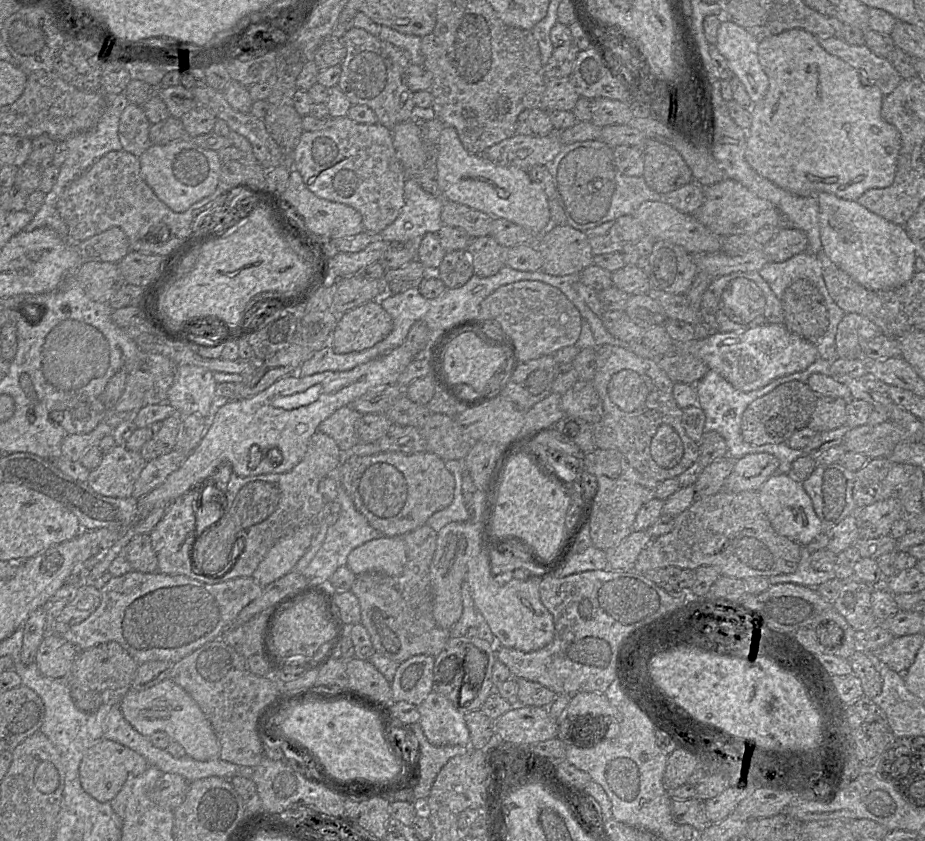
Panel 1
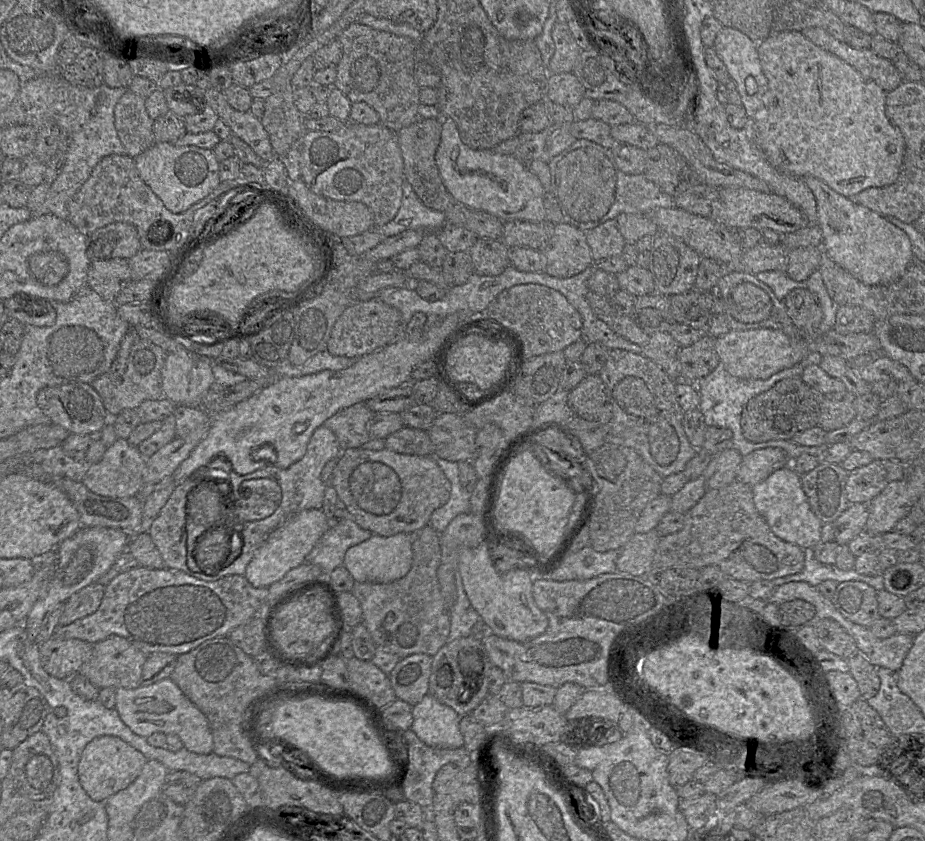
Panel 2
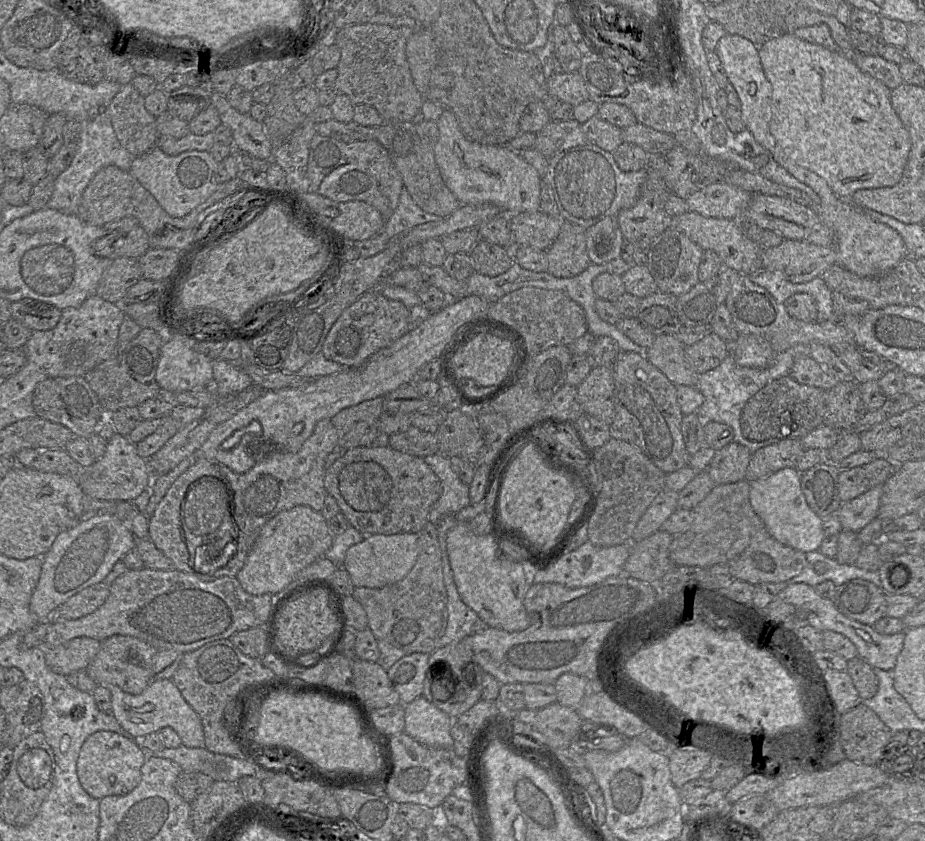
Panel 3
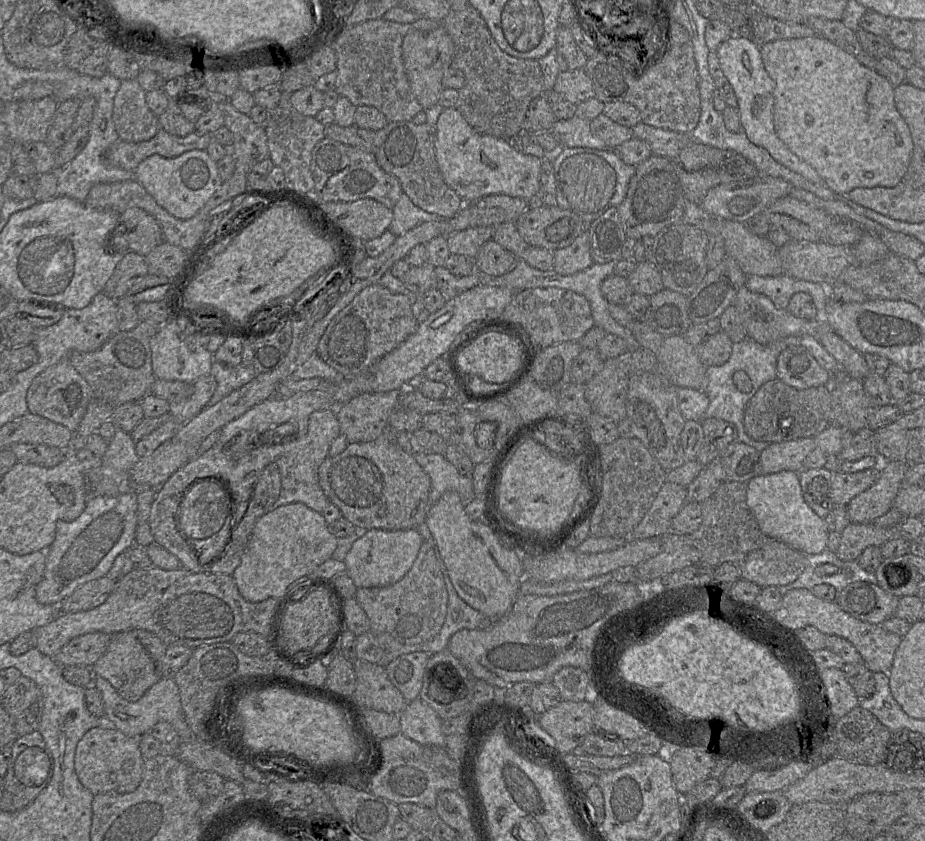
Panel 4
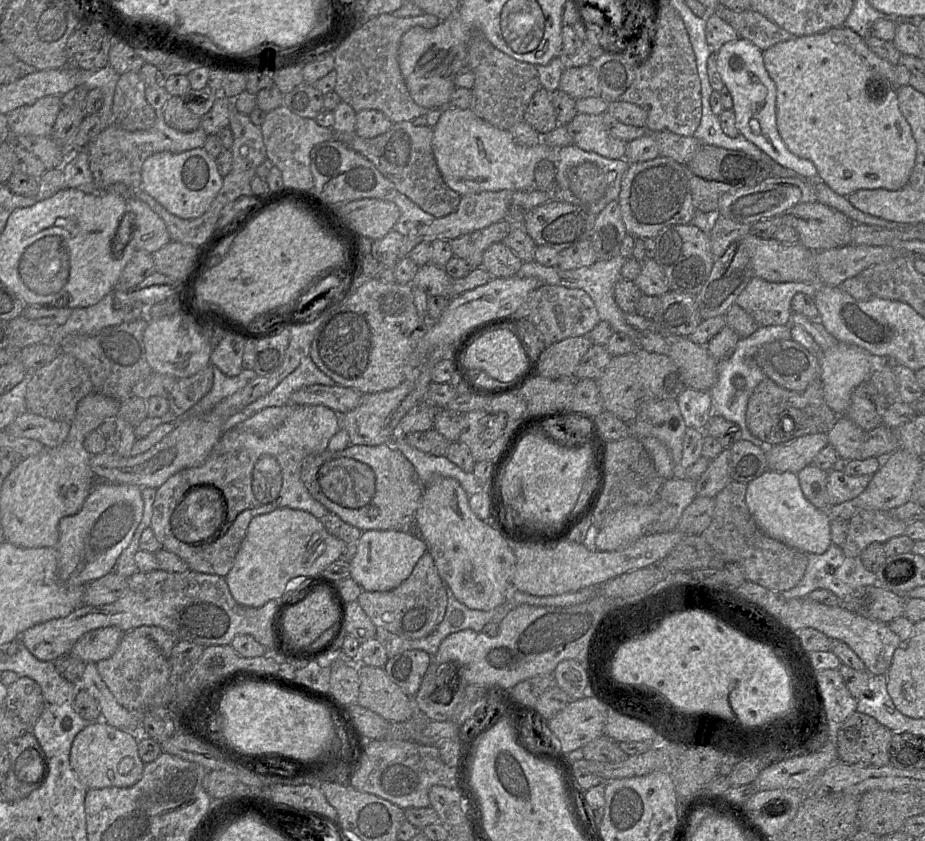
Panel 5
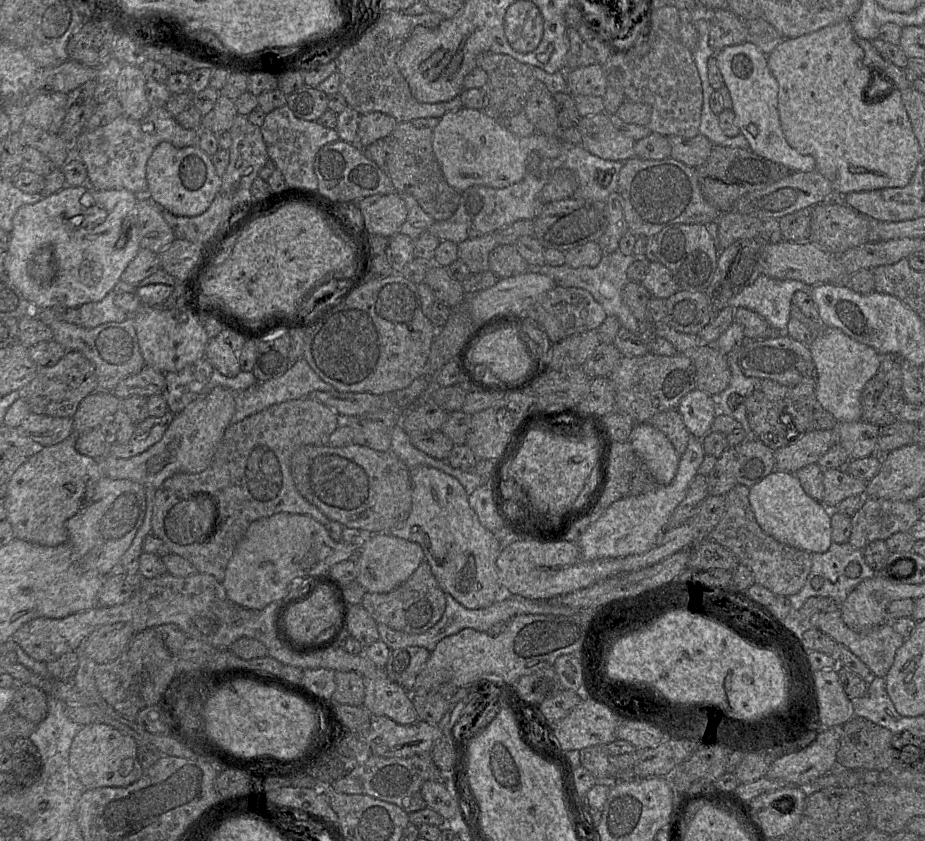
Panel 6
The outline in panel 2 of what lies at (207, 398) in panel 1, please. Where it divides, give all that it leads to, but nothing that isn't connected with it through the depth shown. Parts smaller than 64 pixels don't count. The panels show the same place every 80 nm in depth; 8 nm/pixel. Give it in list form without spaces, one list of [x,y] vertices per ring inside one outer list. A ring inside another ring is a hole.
[[[190,352],[167,353],[162,369],[162,395],[175,405],[201,408],[201,400],[215,382],[212,362]]]

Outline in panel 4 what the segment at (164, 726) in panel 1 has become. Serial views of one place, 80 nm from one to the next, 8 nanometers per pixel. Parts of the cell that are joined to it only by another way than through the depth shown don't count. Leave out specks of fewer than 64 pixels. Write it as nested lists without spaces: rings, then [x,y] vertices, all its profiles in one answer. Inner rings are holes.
[[[94,675],[92,685],[101,693],[105,718],[111,723],[111,727],[125,735],[139,738],[143,734],[149,733],[150,729],[158,722],[168,722],[178,733],[180,741],[194,739],[193,733],[186,723],[179,690],[173,678],[162,677],[136,702],[129,702],[123,699],[112,685],[100,676]]]

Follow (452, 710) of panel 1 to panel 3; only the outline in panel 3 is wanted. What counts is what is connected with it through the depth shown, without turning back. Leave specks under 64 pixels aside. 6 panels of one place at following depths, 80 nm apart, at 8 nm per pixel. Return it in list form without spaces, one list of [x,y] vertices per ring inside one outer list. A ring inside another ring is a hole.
[[[420,696],[404,705],[405,730],[414,740],[430,748],[453,749],[450,730],[454,718],[425,697]]]

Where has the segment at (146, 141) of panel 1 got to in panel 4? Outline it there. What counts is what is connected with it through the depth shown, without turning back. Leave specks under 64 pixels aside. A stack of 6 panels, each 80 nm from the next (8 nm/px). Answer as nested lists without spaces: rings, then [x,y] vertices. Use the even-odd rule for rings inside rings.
[[[136,79],[121,80],[113,104],[113,122],[120,139],[142,142],[159,129],[156,116],[146,103],[146,91]]]

